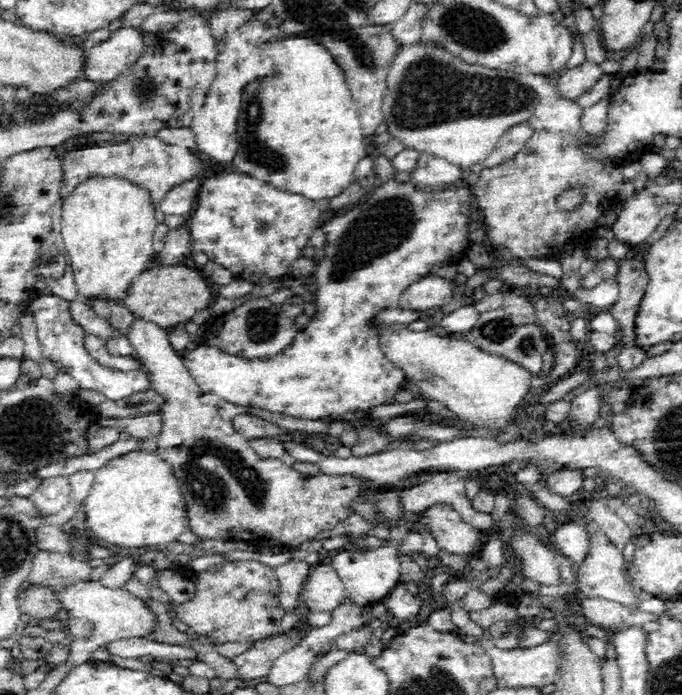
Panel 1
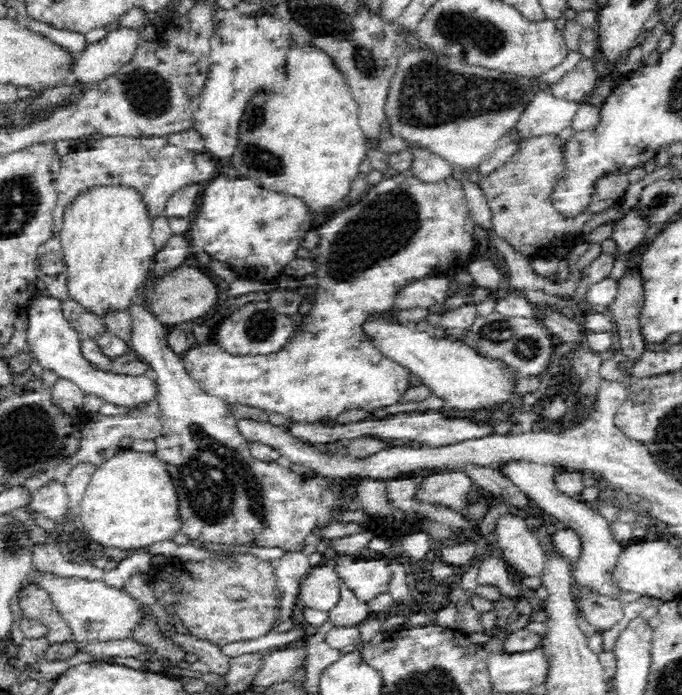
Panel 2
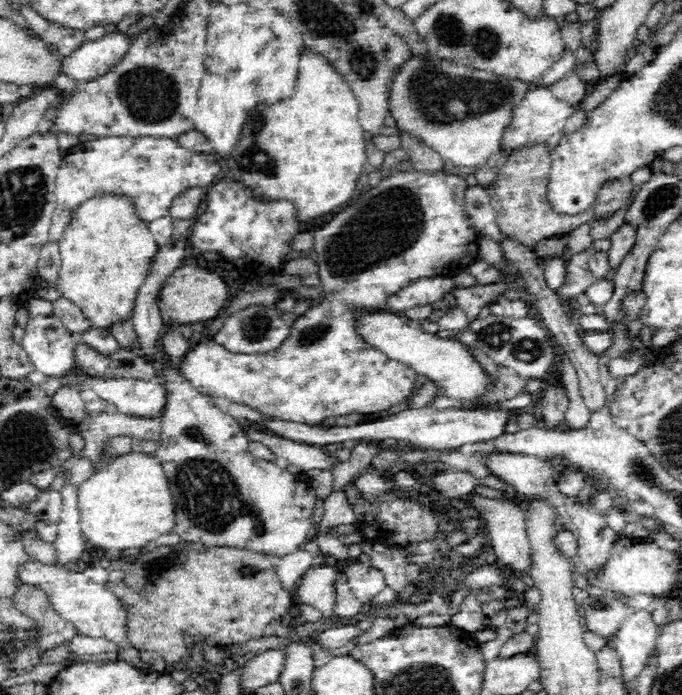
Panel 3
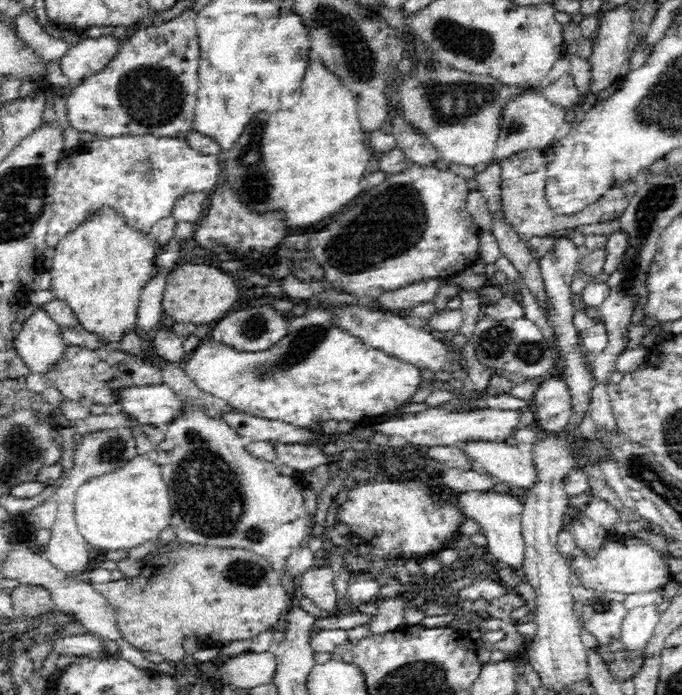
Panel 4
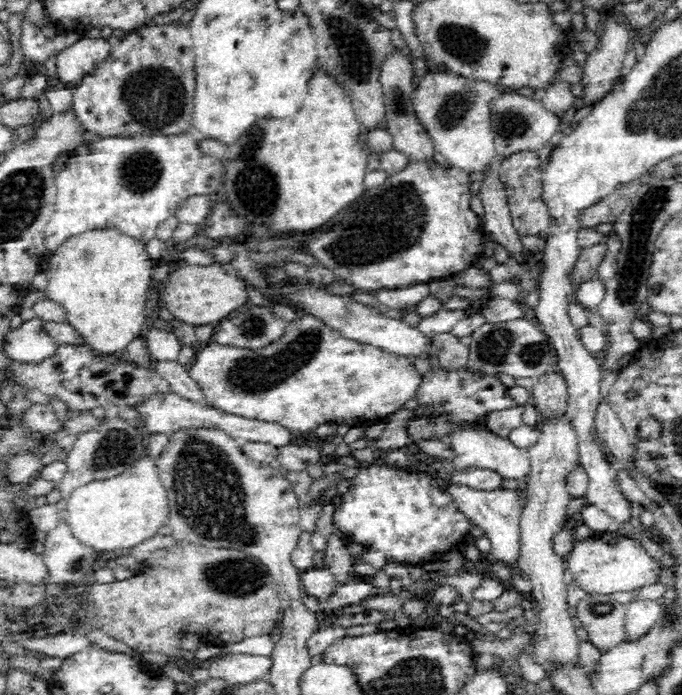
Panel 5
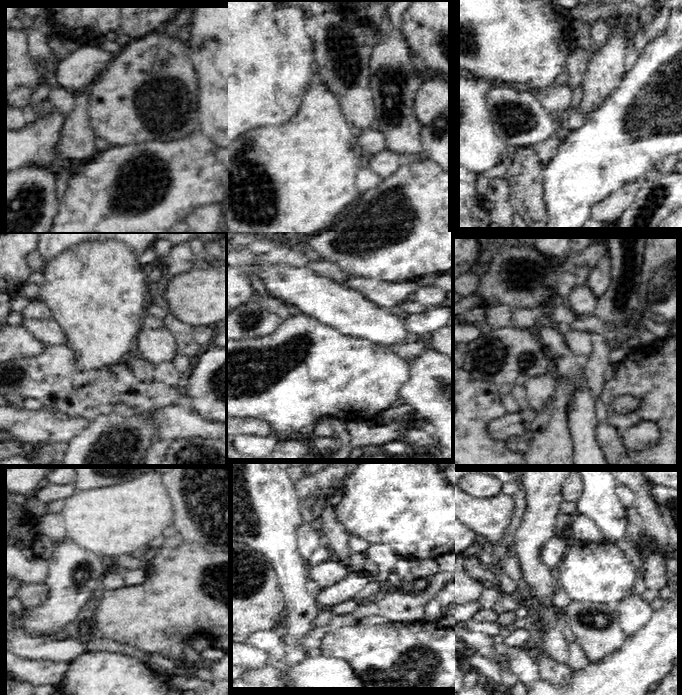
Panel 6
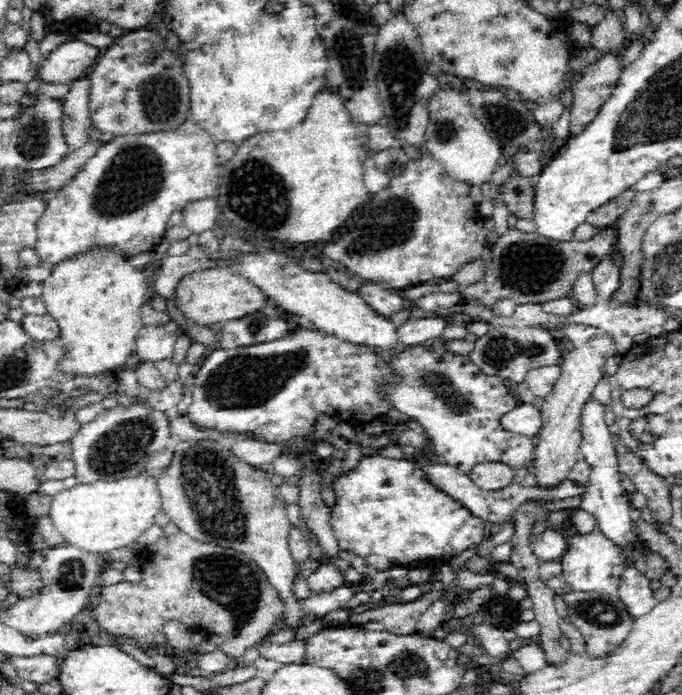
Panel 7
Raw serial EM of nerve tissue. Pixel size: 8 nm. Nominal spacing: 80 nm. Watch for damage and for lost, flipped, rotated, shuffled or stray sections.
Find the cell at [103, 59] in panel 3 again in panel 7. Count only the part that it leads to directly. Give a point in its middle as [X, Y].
[71, 61]

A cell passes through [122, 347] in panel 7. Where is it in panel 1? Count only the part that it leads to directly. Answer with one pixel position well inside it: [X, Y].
[108, 225]

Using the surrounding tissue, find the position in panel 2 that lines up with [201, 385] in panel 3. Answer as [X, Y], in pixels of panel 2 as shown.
[201, 385]

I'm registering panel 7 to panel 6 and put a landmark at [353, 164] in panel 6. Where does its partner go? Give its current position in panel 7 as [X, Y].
[360, 162]

